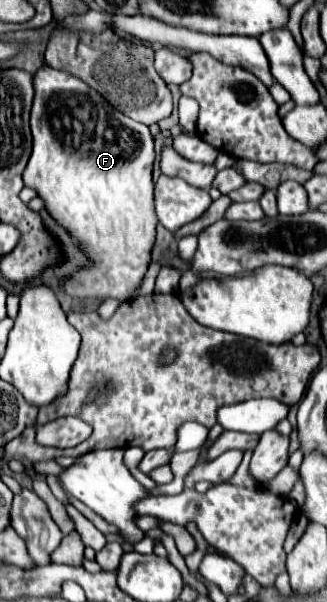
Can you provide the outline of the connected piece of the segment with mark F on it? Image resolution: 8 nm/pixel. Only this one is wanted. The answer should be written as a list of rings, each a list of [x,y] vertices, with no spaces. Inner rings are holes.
[[[41,66],[35,72],[31,132],[33,152],[23,172],[23,182],[37,192],[45,202],[45,210],[69,232],[91,262],[63,278],[59,282],[61,290],[73,298],[115,298],[119,302],[135,298],[151,264],[151,250],[159,224],[153,202],[153,164],[157,154],[149,126],[135,122],[109,106],[107,100],[83,80],[63,70]]]

